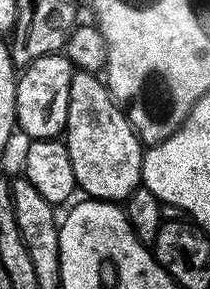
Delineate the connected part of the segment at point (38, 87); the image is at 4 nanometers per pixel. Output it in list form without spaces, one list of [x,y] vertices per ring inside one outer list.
[[[68,54],[48,55],[39,57],[39,61],[31,61],[31,65],[24,68],[17,77],[17,117],[16,126],[23,134],[29,135],[30,140],[56,139],[67,128],[69,116],[69,102],[71,101],[71,81],[75,64],[69,60]]]

